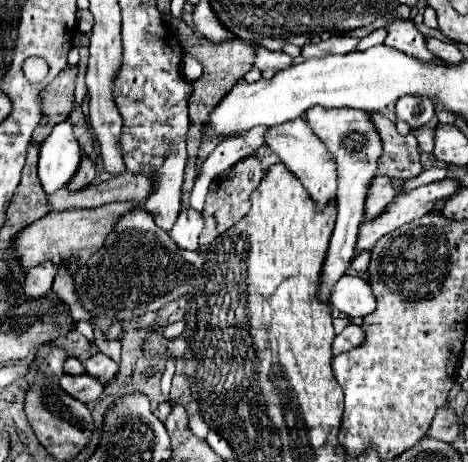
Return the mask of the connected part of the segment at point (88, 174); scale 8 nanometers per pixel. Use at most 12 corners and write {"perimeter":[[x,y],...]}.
{"perimeter":[[83,155],[79,173],[69,181],[71,191],[79,191],[95,177],[89,155]]}

